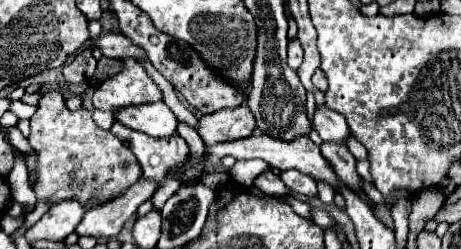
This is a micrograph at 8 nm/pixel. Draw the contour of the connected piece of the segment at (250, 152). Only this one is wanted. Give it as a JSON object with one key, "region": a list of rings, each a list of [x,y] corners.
{"region":[[[250,135],[250,137],[238,139],[238,141],[230,141],[230,143],[224,141],[222,145],[212,145],[212,147],[208,147],[208,149],[204,151],[204,157],[202,157],[202,163],[200,163],[200,171],[204,173],[208,165],[220,167],[222,159],[224,159],[226,155],[232,155],[234,159],[262,159],[262,161],[266,161],[268,165],[272,165],[272,167],[276,167],[276,169],[280,169],[280,171],[284,171],[284,169],[296,169],[296,171],[300,171],[300,173],[306,173],[306,175],[312,177],[314,181],[324,181],[324,183],[332,185],[334,191],[338,191],[338,187],[342,185],[342,181],[340,181],[340,179],[336,177],[336,173],[332,171],[330,163],[322,157],[320,149],[318,149],[308,137],[298,137],[298,139],[290,141],[290,143],[288,143],[288,141],[280,141],[280,139],[272,139],[272,137],[268,137],[268,135],[260,135],[260,137]]]}

